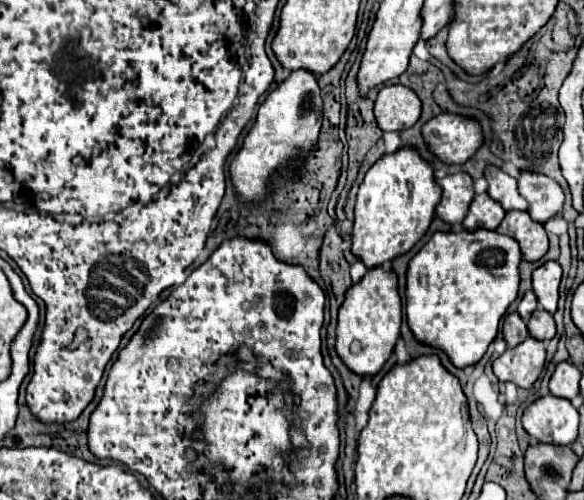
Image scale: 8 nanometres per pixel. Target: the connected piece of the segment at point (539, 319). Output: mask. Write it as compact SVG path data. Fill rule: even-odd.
M536 308L532 318L528 320L528 330L530 330L530 336L536 340L542 340L542 342L552 340L556 336L556 324L552 314L548 314L544 308Z

